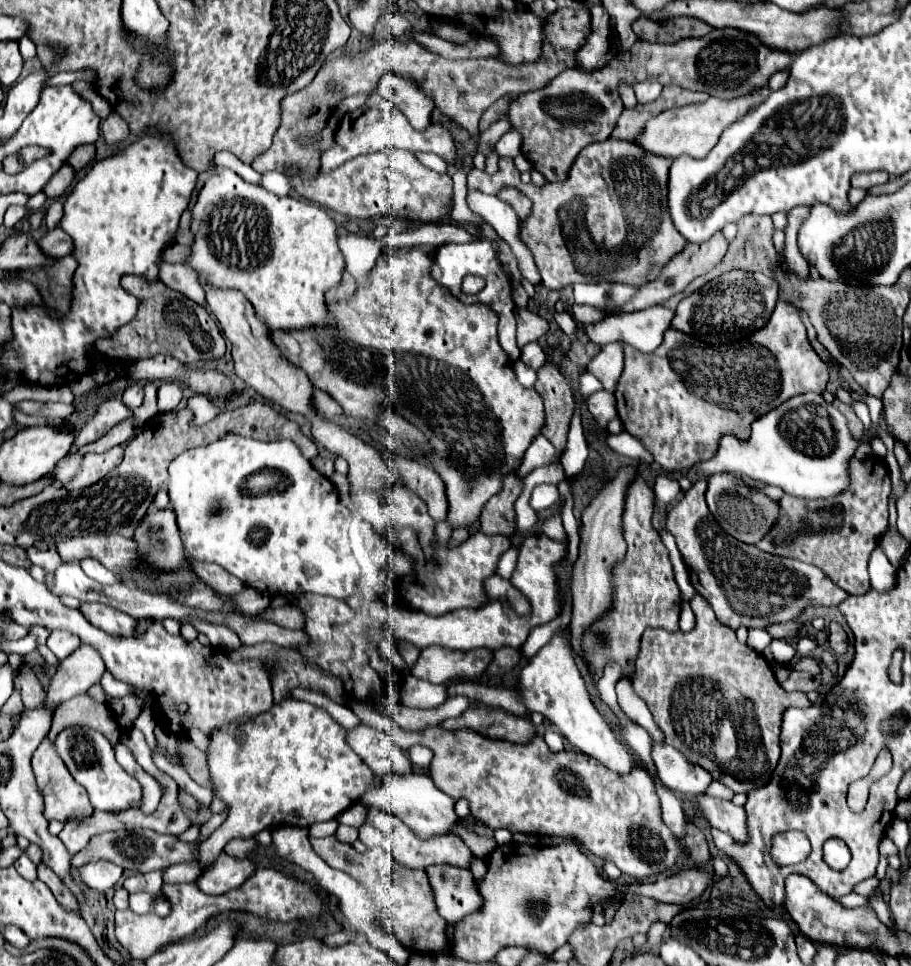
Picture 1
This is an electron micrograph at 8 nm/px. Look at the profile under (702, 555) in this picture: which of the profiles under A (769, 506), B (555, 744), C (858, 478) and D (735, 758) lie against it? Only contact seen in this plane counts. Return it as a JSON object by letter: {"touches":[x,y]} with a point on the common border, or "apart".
{"A":{"touches":[718,522]},"B":"apart","C":{"touches":[819,568]},"D":{"touches":[714,612]}}

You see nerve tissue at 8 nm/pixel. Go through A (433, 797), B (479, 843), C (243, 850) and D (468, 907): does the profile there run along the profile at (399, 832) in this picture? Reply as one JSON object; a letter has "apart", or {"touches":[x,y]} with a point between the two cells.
{"A":{"touches":[408,825]},"B":{"touches":[465,843]},"C":"apart","D":{"touches":[448,865]}}

